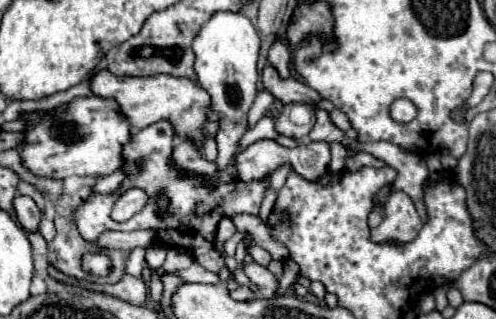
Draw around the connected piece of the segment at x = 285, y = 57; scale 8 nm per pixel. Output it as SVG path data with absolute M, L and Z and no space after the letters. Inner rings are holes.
M279 36L279 38L273 42L271 50L269 50L269 64L279 70L281 78L287 78L287 76L291 74L291 72L289 72L289 62L291 62L291 50L289 50L289 46L285 44L285 40Z

